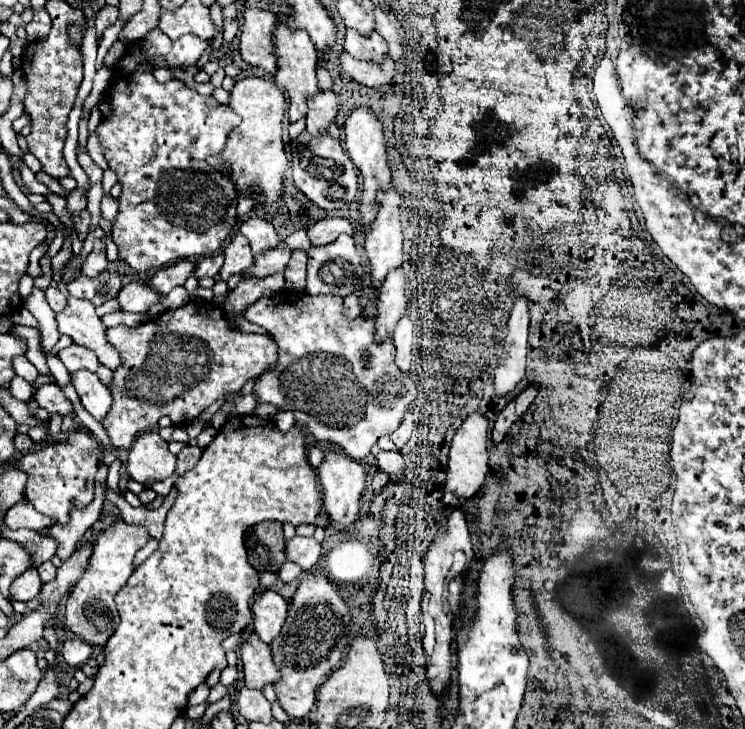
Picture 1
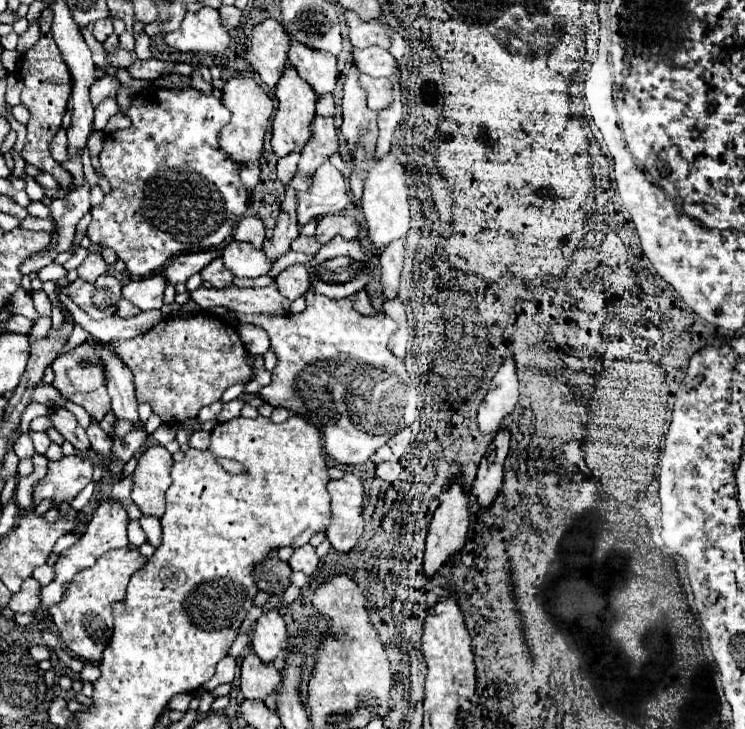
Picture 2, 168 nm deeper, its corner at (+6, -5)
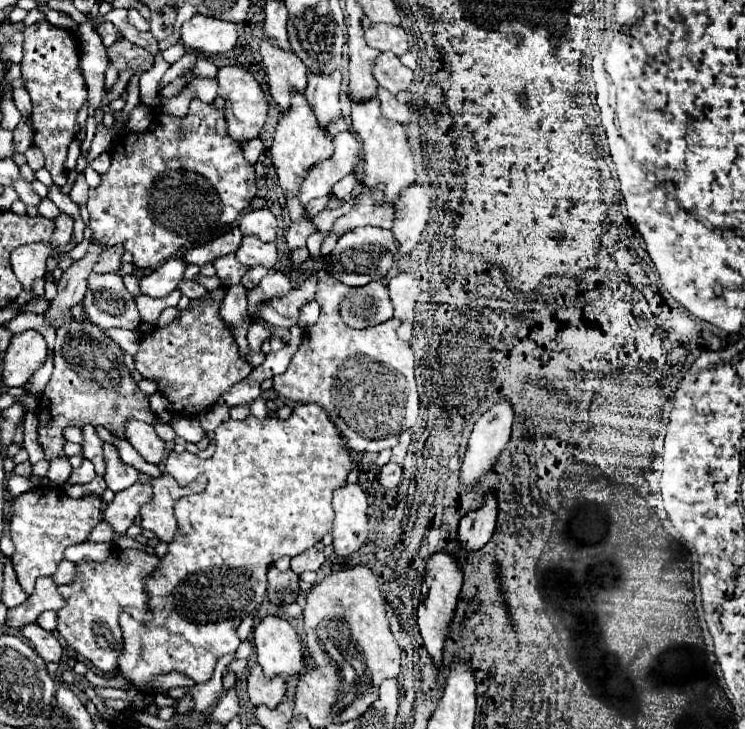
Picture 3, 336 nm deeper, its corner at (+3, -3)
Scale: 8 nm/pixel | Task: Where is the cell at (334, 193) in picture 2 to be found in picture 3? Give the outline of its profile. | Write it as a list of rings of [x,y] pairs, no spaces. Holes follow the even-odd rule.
[[[304,211],[302,219],[298,223],[292,223],[288,233],[286,233],[286,243],[290,249],[296,249],[296,247],[302,247],[306,245],[306,239],[308,235],[312,235],[316,231],[316,225],[312,223],[312,219],[308,217],[308,213]]]

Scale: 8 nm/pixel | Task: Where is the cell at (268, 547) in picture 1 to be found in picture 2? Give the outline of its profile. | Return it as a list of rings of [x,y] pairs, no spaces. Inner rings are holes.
[[[277,551],[255,567],[255,581],[257,587],[269,595],[283,595],[285,589],[291,585],[291,567],[277,557]]]

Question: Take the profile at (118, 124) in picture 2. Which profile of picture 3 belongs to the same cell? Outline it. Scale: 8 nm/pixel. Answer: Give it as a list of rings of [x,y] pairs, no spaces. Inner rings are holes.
[[[138,105],[138,107],[134,107],[132,113],[128,115],[128,123],[126,123],[126,127],[128,127],[130,131],[142,131],[142,129],[146,131],[146,129],[150,129],[152,119],[154,119],[152,109]]]

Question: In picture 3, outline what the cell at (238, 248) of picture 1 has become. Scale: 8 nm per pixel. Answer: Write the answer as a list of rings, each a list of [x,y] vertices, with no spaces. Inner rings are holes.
[[[248,235],[242,239],[240,249],[236,251],[236,259],[244,267],[262,265],[266,269],[272,269],[276,265],[276,245],[274,243],[262,243],[262,241],[258,241],[258,237]]]

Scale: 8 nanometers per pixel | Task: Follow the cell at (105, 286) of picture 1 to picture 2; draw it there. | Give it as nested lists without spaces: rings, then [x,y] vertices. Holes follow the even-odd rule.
[[[105,273],[93,283],[77,279],[63,289],[91,319],[105,319],[117,313],[121,299],[121,283],[117,277]]]

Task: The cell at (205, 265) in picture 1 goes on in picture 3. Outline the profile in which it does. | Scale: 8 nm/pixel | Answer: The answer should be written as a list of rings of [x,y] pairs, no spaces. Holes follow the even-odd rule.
[[[234,255],[220,257],[218,261],[214,261],[214,267],[216,267],[216,275],[220,277],[220,281],[222,281],[224,287],[238,285],[240,279],[242,279],[242,275],[246,273],[246,267],[238,265],[238,261],[236,261]]]

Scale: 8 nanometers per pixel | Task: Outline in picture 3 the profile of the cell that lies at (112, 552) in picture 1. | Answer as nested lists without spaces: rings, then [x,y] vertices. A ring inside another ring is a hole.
[[[114,547],[112,555],[104,563],[76,563],[74,581],[68,585],[58,585],[58,593],[66,601],[66,605],[58,609],[58,633],[76,653],[86,657],[100,671],[110,673],[118,665],[118,653],[122,649],[122,631],[118,625],[118,615],[122,611],[128,611],[134,619],[148,621],[148,595],[144,591],[142,579],[156,569],[158,561],[160,559],[156,555],[150,555],[142,549]]]

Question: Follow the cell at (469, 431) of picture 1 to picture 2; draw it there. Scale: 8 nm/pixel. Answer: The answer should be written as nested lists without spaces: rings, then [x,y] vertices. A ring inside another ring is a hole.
[[[453,483],[449,489],[445,489],[443,497],[441,497],[441,505],[435,511],[435,517],[431,521],[429,527],[429,535],[427,535],[427,549],[425,549],[425,557],[423,557],[423,575],[425,579],[435,577],[443,565],[447,565],[455,555],[461,553],[465,541],[467,541],[467,527],[469,527],[469,493],[461,487],[461,483]]]

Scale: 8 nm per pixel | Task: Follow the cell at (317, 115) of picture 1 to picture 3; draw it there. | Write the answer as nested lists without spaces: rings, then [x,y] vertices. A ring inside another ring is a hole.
[[[350,131],[338,133],[334,137],[334,155],[330,159],[318,161],[314,167],[308,169],[300,187],[300,203],[308,205],[310,199],[328,195],[334,183],[338,183],[344,175],[354,173],[354,167],[360,159],[358,151],[360,141]]]

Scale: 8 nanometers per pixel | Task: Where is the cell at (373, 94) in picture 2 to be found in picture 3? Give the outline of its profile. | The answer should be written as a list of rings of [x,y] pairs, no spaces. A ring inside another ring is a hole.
[[[378,87],[378,99],[380,99],[380,109],[382,109],[382,115],[386,115],[388,119],[392,121],[398,121],[398,123],[408,123],[410,119],[410,105],[406,99],[402,97],[396,97],[392,95],[390,91]]]

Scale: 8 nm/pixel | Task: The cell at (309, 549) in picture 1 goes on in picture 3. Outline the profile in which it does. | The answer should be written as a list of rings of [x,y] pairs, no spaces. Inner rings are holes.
[[[322,541],[316,543],[312,549],[308,549],[306,553],[300,553],[296,557],[292,557],[292,571],[294,573],[302,573],[302,571],[316,571],[320,565],[324,563],[324,544]]]

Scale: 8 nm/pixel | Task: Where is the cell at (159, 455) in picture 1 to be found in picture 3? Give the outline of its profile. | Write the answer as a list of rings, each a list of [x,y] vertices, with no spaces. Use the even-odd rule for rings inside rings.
[[[162,473],[160,477],[152,477],[150,485],[152,485],[152,499],[150,499],[150,503],[142,505],[142,509],[140,509],[140,515],[142,515],[140,525],[144,529],[154,531],[154,535],[160,541],[170,543],[176,533],[176,519],[172,513],[174,501],[178,501],[178,497],[204,491],[207,479],[198,476],[187,487],[178,487],[174,477],[170,477],[168,473]]]

